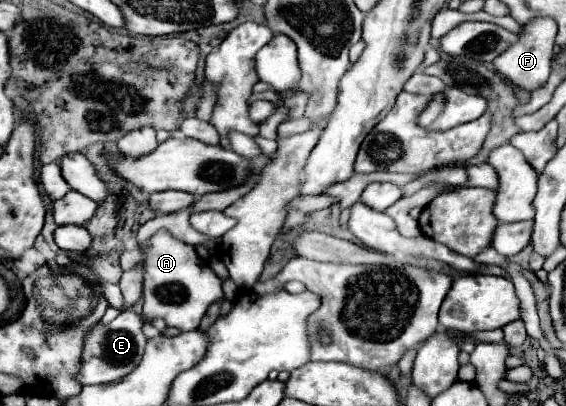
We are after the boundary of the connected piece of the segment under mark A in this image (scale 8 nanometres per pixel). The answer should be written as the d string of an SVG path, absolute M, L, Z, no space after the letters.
M165 230L157 232L145 250L139 250L135 246L127 252L122 252L119 262L123 271L132 269L137 262L145 264L145 280L143 280L145 322L159 316L167 322L167 326L175 326L181 332L197 330L207 308L215 300L223 298L221 278L209 268L205 260L197 256L193 246L175 240Z

